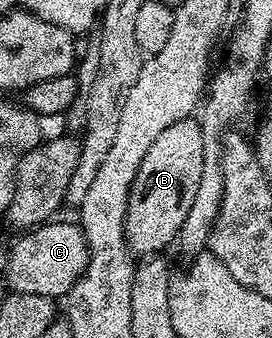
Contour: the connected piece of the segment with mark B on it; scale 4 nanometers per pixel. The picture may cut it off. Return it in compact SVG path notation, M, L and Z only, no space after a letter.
M194 118L172 122L172 126L166 127L156 142L152 142L148 154L144 154L144 162L140 162L128 194L126 243L135 257L157 257L177 241L180 226L184 226L184 218L188 218L188 210L192 210L196 190L200 190L200 174L204 174L201 123Z

